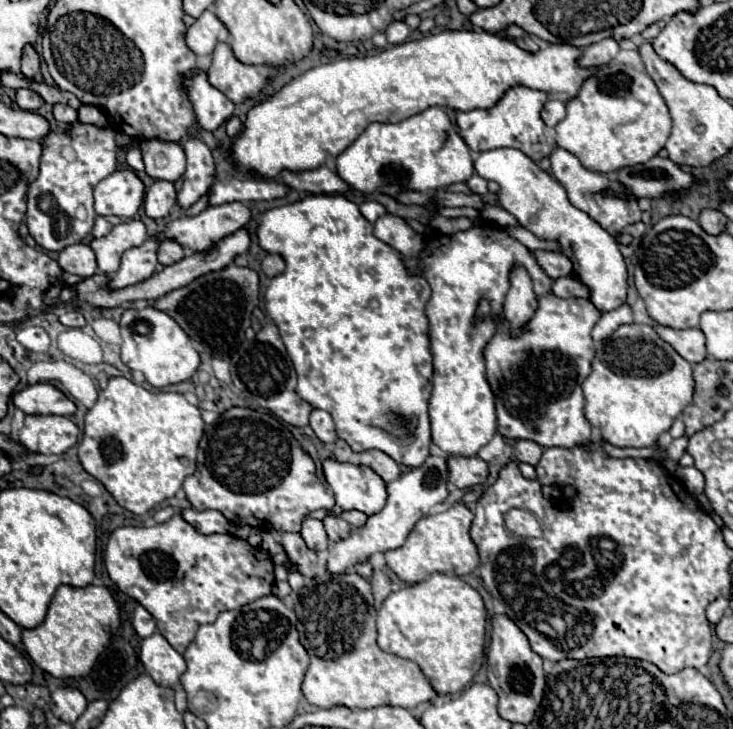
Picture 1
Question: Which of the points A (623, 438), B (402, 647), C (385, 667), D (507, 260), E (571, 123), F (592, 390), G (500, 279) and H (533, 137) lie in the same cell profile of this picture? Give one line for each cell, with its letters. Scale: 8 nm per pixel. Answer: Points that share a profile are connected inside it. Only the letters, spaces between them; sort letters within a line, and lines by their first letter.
A F
B
C
D G
E
H

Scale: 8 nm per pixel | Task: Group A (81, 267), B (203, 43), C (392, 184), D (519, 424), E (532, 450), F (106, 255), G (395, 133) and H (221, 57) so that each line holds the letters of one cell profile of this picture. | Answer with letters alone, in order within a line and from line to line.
A
B
C G
D
E
F
H

